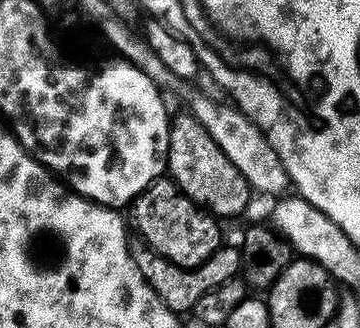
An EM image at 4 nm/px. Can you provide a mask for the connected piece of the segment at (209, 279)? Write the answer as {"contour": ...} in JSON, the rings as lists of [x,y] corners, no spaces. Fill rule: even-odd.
{"contour":[[[145,244],[134,247],[133,257],[135,267],[153,288],[153,292],[157,292],[157,296],[162,302],[176,312],[194,311],[197,300],[201,300],[201,296],[205,296],[205,292],[217,288],[217,284],[225,284],[225,280],[235,278],[240,273],[243,264],[240,247],[238,245],[230,246],[230,244],[220,246],[217,252],[213,252],[213,256],[209,256],[209,260],[205,260],[200,266],[190,268],[181,268],[177,264],[165,260],[156,250],[149,249]]]}

